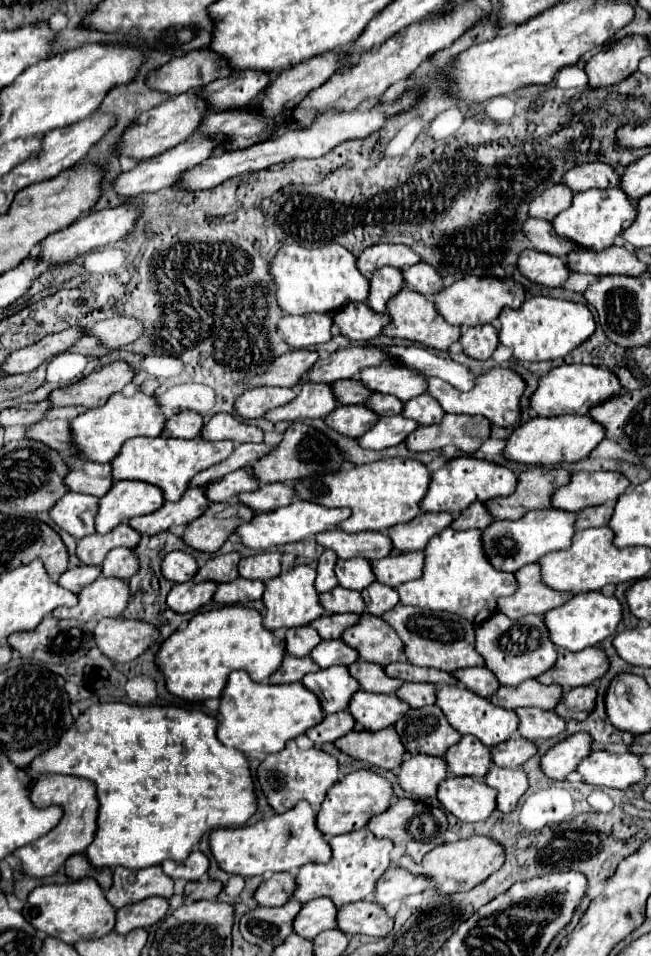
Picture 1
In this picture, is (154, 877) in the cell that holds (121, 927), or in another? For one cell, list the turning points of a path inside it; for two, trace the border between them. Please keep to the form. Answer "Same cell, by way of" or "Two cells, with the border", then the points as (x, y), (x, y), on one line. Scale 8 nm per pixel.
Two cells, with the border (117, 909), (123, 909), (124, 906), (135, 905), (135, 903), (144, 901), (146, 898), (149, 897), (162, 897), (168, 899)

